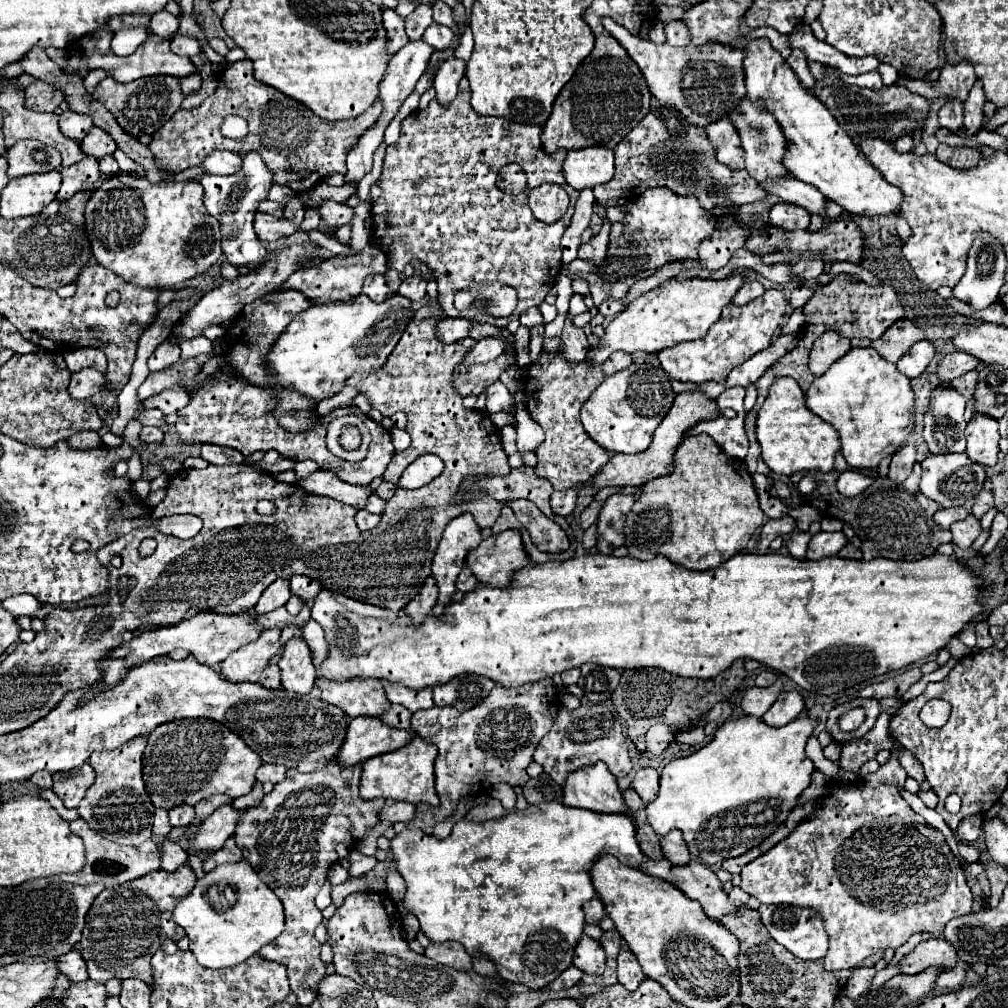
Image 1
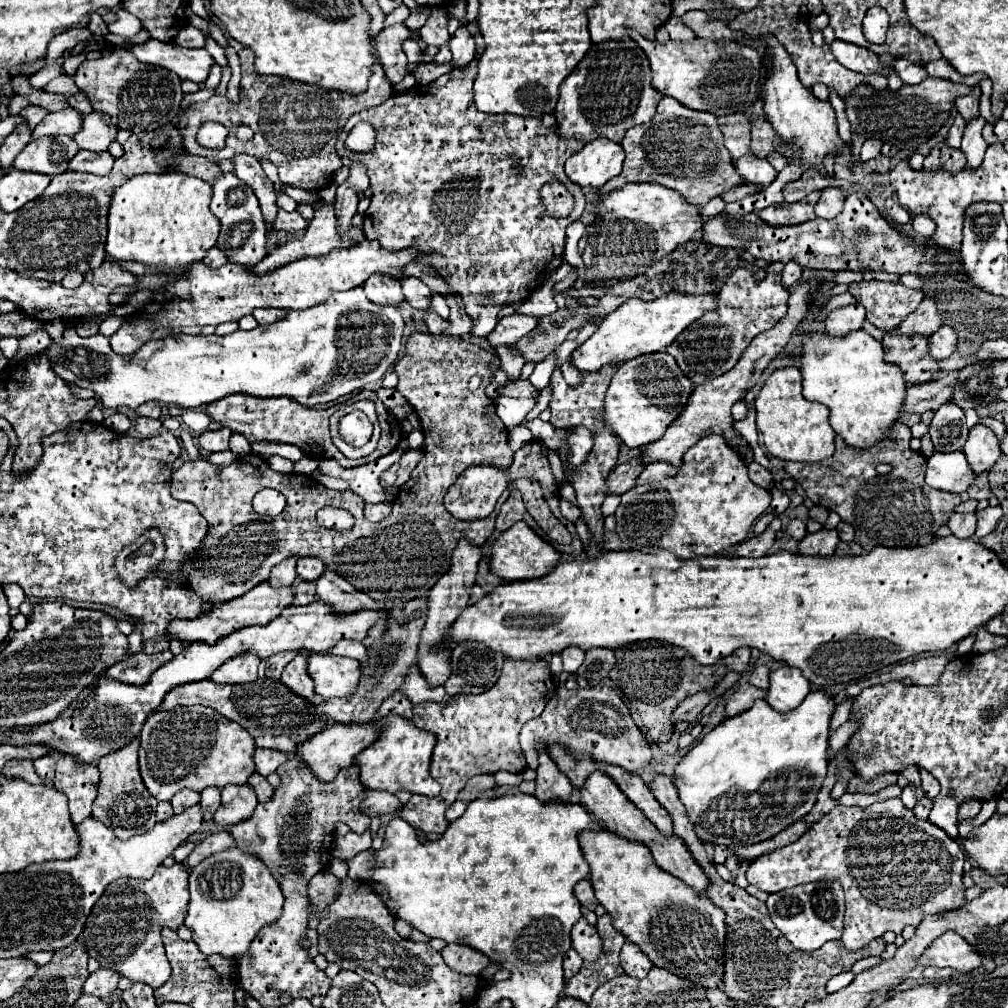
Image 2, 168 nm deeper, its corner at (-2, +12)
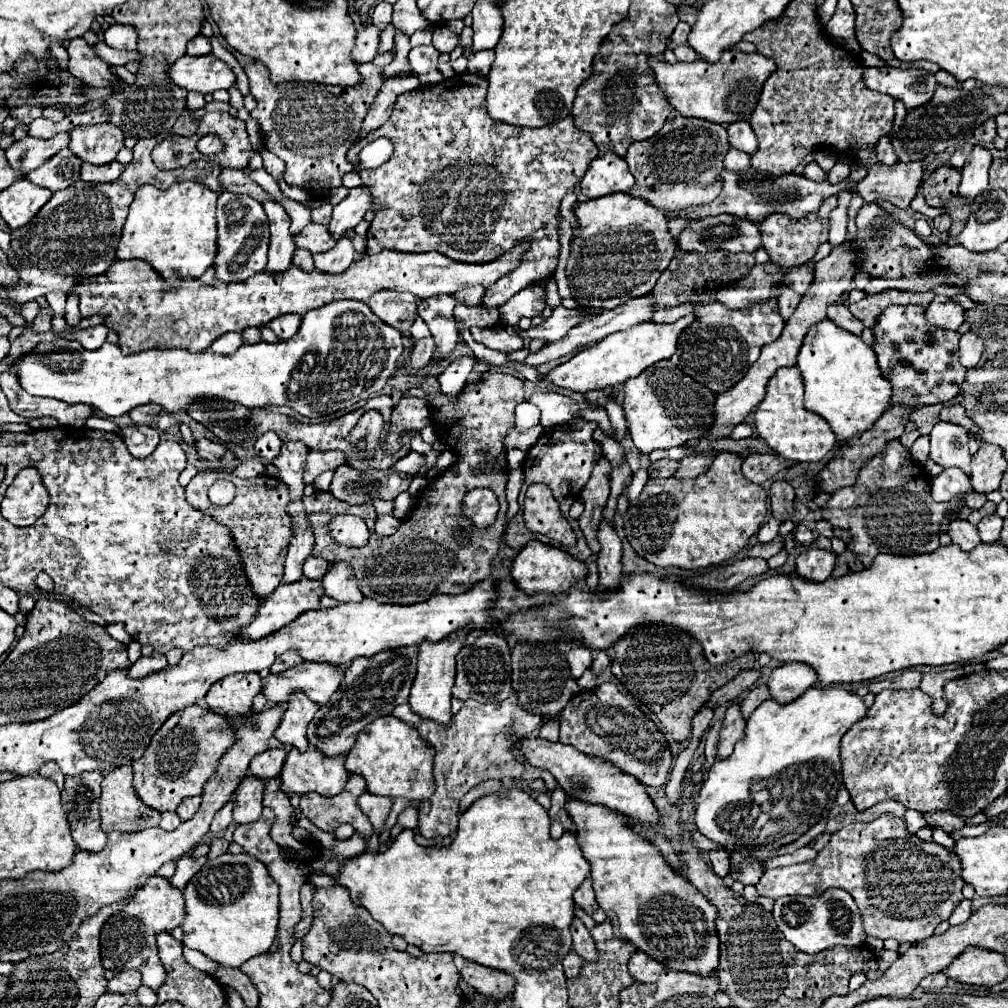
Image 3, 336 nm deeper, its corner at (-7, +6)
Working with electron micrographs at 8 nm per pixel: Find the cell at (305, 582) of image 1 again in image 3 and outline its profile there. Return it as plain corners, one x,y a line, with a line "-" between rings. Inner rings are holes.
310,555
306,561
304,561
304,575
308,579
322,579
322,575
328,571
328,561
322,559
322,557
316,557
316,555

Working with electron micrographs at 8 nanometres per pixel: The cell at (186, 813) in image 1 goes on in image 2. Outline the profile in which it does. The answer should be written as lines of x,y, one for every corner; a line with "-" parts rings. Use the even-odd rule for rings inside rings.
183,789
171,799
171,805
173,805
175,813
183,813
187,807
193,807
197,803
199,803
199,793
195,793
191,789

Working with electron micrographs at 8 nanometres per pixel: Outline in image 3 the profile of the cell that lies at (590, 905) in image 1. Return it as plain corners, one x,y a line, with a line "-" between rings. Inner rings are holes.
586,879
576,891
574,891
574,903
578,907
582,907
588,915
592,915
598,909
596,897
594,897
594,889
592,889
592,881

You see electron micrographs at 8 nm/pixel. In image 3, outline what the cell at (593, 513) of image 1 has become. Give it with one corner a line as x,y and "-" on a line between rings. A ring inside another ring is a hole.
662,459
662,461
656,461
652,463
652,469
650,469
650,479
658,479
658,477
672,477
678,469
678,463
680,461
670,461
670,459

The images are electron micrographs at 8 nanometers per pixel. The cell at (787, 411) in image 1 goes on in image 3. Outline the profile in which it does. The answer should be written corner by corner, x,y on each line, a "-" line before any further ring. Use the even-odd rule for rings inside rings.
796,367
778,369
768,381
766,397
754,411
754,427
758,437
764,439
776,455
790,461
822,461
836,447
836,435
828,429
828,423
822,417
816,417
816,413
804,409
802,397
804,385
800,371

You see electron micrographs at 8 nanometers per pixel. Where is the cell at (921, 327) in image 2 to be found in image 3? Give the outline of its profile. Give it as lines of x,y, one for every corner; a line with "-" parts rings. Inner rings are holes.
936,295
934,301
928,305
926,317
932,325
936,325
940,329
958,331
958,327
964,321
964,309
956,301
946,299
944,295

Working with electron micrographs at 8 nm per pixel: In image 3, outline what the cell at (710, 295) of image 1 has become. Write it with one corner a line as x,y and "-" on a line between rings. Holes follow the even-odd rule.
686,315
672,325
656,325
656,323
648,321
648,323
634,325
630,329
622,331
622,333
608,335
600,343
588,347
586,351
582,349
570,361
566,361
566,363
554,367
550,373
542,375
542,379
556,385
556,387
576,391
576,393
582,393
582,395
588,393
588,391
622,385
630,377
640,375
644,369
648,369
656,361
670,359
676,353
676,341
678,341
682,329
686,325
690,325
692,321
696,321
692,315

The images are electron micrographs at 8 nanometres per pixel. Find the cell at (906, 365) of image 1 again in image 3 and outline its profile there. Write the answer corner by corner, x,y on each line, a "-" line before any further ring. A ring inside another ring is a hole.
966,333
960,339
960,363
968,369
976,367
984,353
984,341
976,333

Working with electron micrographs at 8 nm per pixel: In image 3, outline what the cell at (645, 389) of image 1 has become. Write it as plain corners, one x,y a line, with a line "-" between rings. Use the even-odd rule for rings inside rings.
658,361
652,369
632,377
624,383
624,413
628,421
628,431
640,453
650,453
654,449
680,447
686,441
702,439
714,421
714,401
716,393
708,387
692,381
670,361

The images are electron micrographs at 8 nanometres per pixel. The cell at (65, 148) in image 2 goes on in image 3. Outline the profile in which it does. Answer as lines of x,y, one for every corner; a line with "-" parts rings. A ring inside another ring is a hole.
62,149
54,157
50,157
42,167
28,173
28,181
54,191
66,189
68,185
76,183
80,179
80,165
82,161
74,157
70,149

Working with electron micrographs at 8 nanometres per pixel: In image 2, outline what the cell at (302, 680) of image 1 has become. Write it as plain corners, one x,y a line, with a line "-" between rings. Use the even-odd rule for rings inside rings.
297,651
295,659
285,667
281,683
287,685
297,695
305,697
307,701
313,701
315,691
313,691
313,679
307,675
307,659
309,659
307,651

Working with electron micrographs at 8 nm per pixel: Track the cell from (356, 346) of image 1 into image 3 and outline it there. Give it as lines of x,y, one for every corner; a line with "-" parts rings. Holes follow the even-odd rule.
332,301
320,309
312,309
304,315
298,333
276,345
258,343
242,345
234,355
216,355
212,351
188,353
184,349
148,349
132,355
124,355
118,345
104,343
102,349
88,351
78,341
54,339
38,343
26,353
10,373
14,373
20,385
38,397
52,397
68,405
86,403
102,411
106,417
118,417
130,413
130,409
146,403
156,403
166,411
184,411
190,403
200,397
218,397
244,407
292,407
300,415
316,419
334,415
336,411
348,409
362,399
370,399
388,385
396,361
402,355
402,335
398,329
380,321
366,303
362,301

